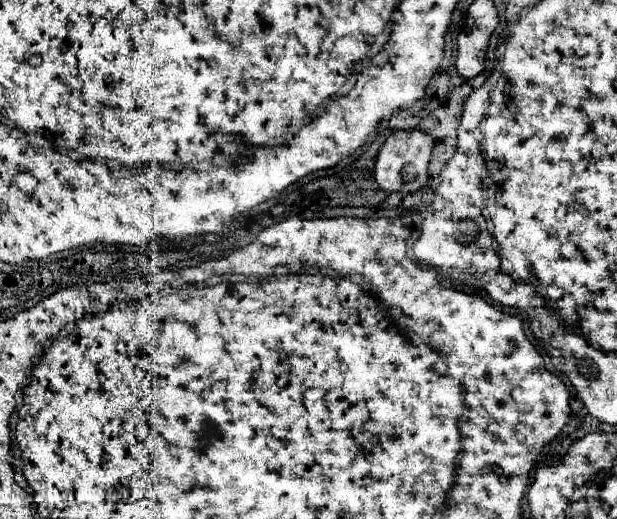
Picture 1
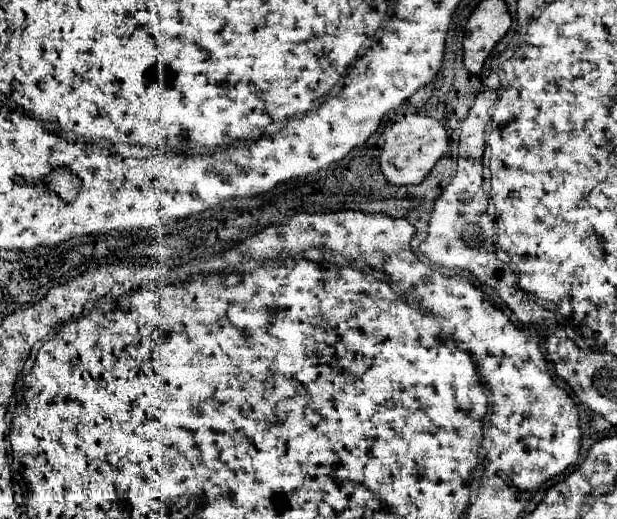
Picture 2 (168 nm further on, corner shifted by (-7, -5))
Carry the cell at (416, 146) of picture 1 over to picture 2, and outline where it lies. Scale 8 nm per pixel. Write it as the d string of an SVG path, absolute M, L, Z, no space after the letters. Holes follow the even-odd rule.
M406 114L402 120L386 128L386 140L380 152L380 168L390 184L420 184L446 152L448 134L438 120L420 114Z

